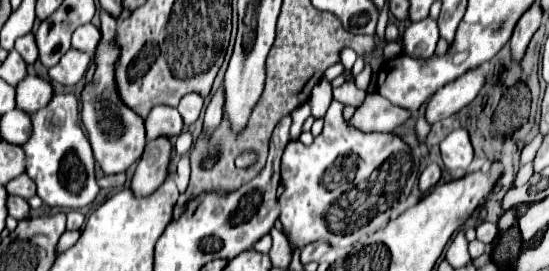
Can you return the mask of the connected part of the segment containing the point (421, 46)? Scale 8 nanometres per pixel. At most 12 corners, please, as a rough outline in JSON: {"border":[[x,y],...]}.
{"border":[[426,17],[408,25],[404,51],[416,59],[434,55],[436,21]]}

